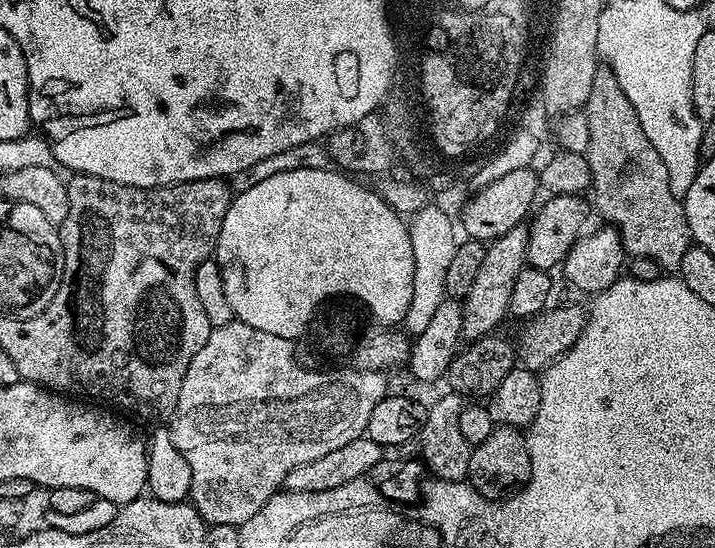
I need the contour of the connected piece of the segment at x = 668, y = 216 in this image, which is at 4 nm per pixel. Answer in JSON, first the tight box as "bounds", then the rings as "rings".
{"bounds":[582,67,694,269],"rings":[[[597,67],[594,86],[590,86],[590,98],[584,103],[582,114],[586,118],[586,126],[590,126],[590,146],[586,155],[592,175],[590,192],[596,195],[595,211],[597,208],[608,219],[605,221],[615,228],[629,257],[641,256],[644,260],[653,260],[660,268],[679,269],[682,256],[694,244],[681,197],[674,194],[670,174],[666,174],[666,162],[662,162],[658,150],[650,146],[650,138],[646,138],[642,122],[638,122],[638,114],[634,114],[630,98],[622,94],[622,86],[618,86],[618,78],[611,68]]]}

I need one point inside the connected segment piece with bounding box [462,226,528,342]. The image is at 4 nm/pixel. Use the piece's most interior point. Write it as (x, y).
(486, 303)

